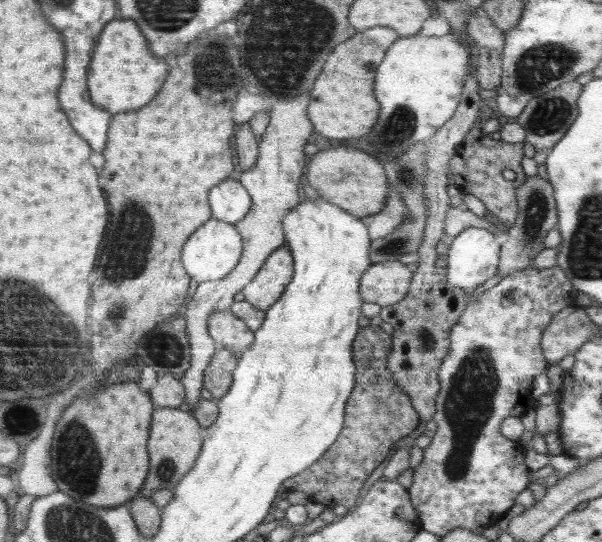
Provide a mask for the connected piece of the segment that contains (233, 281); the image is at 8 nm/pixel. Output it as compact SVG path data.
M303 92L297 98L278 98L270 103L271 117L265 133L259 139L256 165L250 168L250 171L242 173L239 181L254 201L248 215L235 225L243 237L243 256L238 266L224 279L200 283L196 294L189 299L186 308L181 313L187 320L185 331L191 348L190 366L180 379L185 388L184 409L189 412L192 412L192 408L195 408L201 401L200 390L206 382L203 379L204 371L207 370L218 350L208 328L211 314L230 309L236 294L242 292L249 283L252 283L252 280L255 280L255 276L272 252L284 246L286 240L284 219L300 204L298 180L306 164L304 144L312 134L312 124L307 115L307 108L311 101L308 94Z

